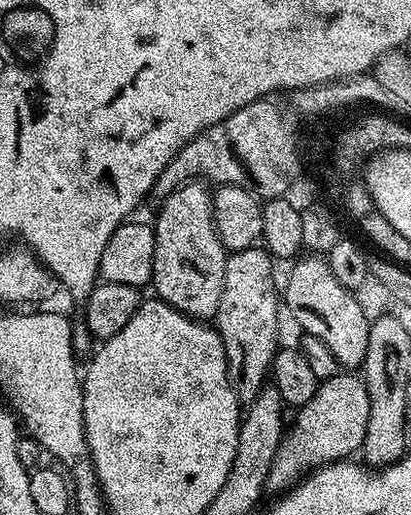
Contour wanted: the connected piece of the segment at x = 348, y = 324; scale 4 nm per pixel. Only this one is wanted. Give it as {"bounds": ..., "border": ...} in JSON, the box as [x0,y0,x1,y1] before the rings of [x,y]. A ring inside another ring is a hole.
{"bounds":[285,258,371,368],"border":[[[299,258],[293,264],[295,267],[291,269],[290,276],[286,279],[285,306],[286,303],[290,306],[295,321],[303,327],[301,330],[305,334],[320,337],[320,341],[324,341],[324,345],[332,349],[332,353],[338,358],[339,368],[361,368],[368,353],[371,320],[366,319],[365,309],[358,304],[359,296],[336,281],[336,276],[325,258],[306,258],[310,259]]]}

